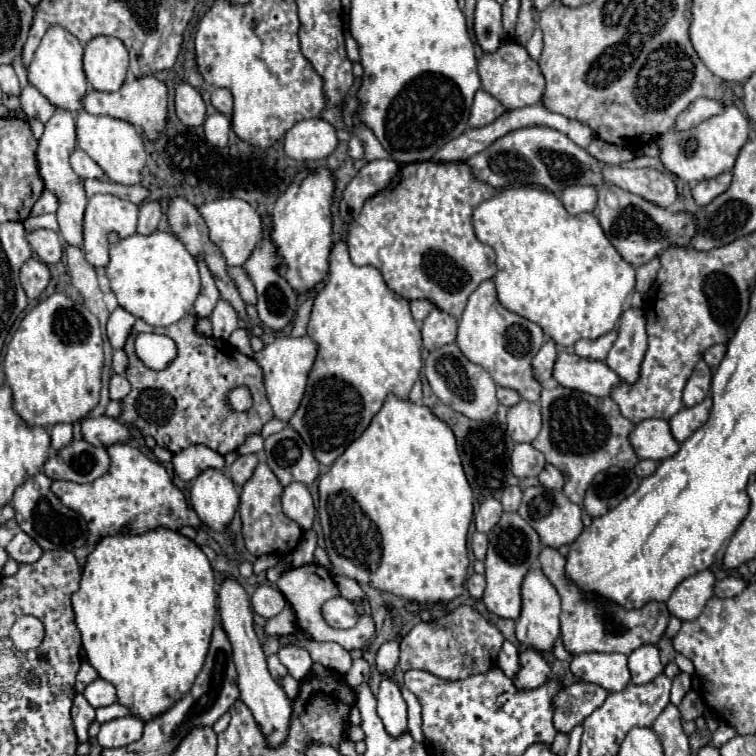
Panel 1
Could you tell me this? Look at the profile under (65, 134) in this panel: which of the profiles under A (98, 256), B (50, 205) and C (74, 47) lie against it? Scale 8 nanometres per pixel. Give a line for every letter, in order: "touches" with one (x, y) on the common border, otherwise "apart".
A: touches (82, 222)
B: touches (55, 198)
C: touches (65, 108)

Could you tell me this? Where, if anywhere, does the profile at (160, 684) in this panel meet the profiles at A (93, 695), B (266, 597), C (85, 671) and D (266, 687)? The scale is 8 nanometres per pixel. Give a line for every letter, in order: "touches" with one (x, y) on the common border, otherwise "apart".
A: touches (112, 685)
B: apart
C: touches (93, 667)
D: touches (217, 606)

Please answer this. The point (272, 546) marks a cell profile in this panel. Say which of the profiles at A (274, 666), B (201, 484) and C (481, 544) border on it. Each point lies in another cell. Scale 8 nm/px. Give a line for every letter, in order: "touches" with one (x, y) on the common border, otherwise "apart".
A: apart
B: touches (239, 498)
C: apart

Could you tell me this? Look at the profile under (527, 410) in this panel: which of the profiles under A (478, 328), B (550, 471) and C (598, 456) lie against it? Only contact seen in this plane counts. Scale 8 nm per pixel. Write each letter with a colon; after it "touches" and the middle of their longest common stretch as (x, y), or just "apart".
A: touches (529, 400)
B: apart
C: touches (541, 422)

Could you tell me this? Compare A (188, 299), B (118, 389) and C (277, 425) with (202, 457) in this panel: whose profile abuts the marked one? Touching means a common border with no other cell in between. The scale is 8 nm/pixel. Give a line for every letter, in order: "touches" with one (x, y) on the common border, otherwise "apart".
A: apart
B: apart
C: apart

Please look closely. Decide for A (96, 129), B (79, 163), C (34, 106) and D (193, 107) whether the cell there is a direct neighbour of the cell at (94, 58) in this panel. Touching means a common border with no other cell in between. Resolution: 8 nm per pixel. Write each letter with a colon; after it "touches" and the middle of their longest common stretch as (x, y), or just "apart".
A: apart
B: apart
C: apart
D: apart

